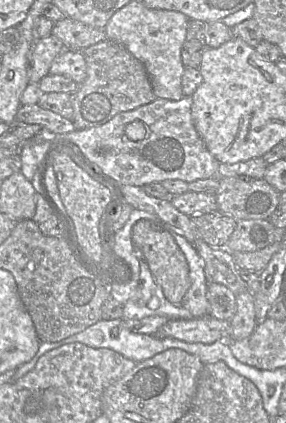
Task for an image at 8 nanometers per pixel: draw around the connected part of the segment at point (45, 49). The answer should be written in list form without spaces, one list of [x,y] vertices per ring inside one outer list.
[[[54,35],[34,41],[29,52],[28,82],[39,83],[49,74],[53,60],[64,50],[63,43]]]

